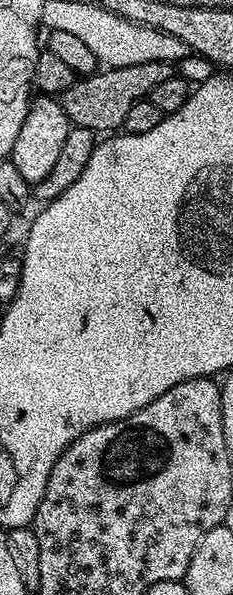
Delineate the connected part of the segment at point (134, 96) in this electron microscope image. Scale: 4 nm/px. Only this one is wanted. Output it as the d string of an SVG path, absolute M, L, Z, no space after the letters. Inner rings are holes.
M170 63L99 69L93 75L76 78L75 83L63 91L63 109L74 126L84 127L96 133L115 133L122 128L129 109L133 109L137 101L148 98L151 91L157 89L157 85L161 85L161 81L165 81L172 74L173 67Z

